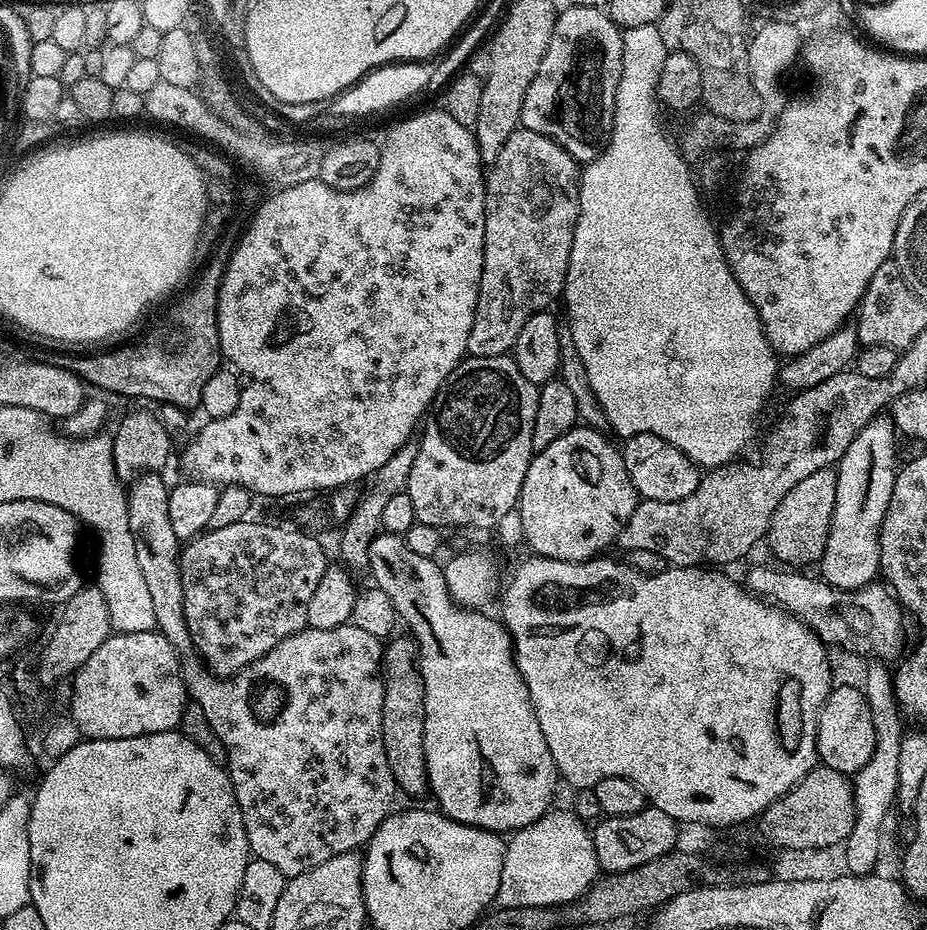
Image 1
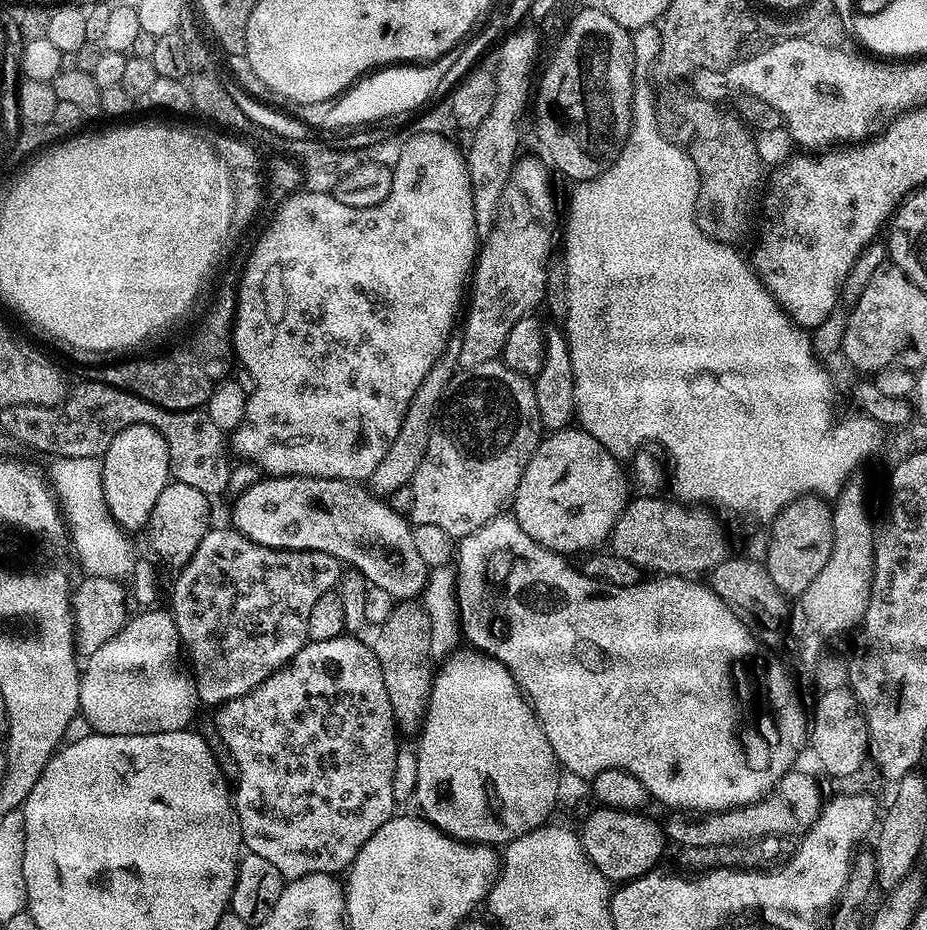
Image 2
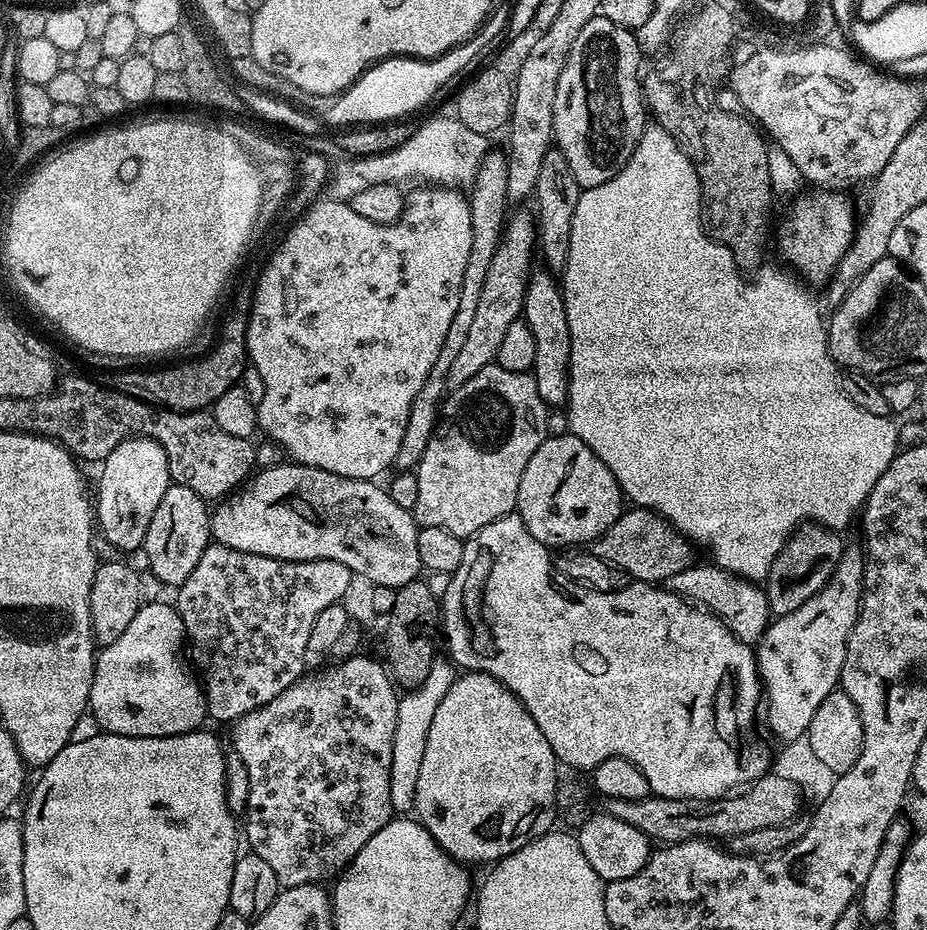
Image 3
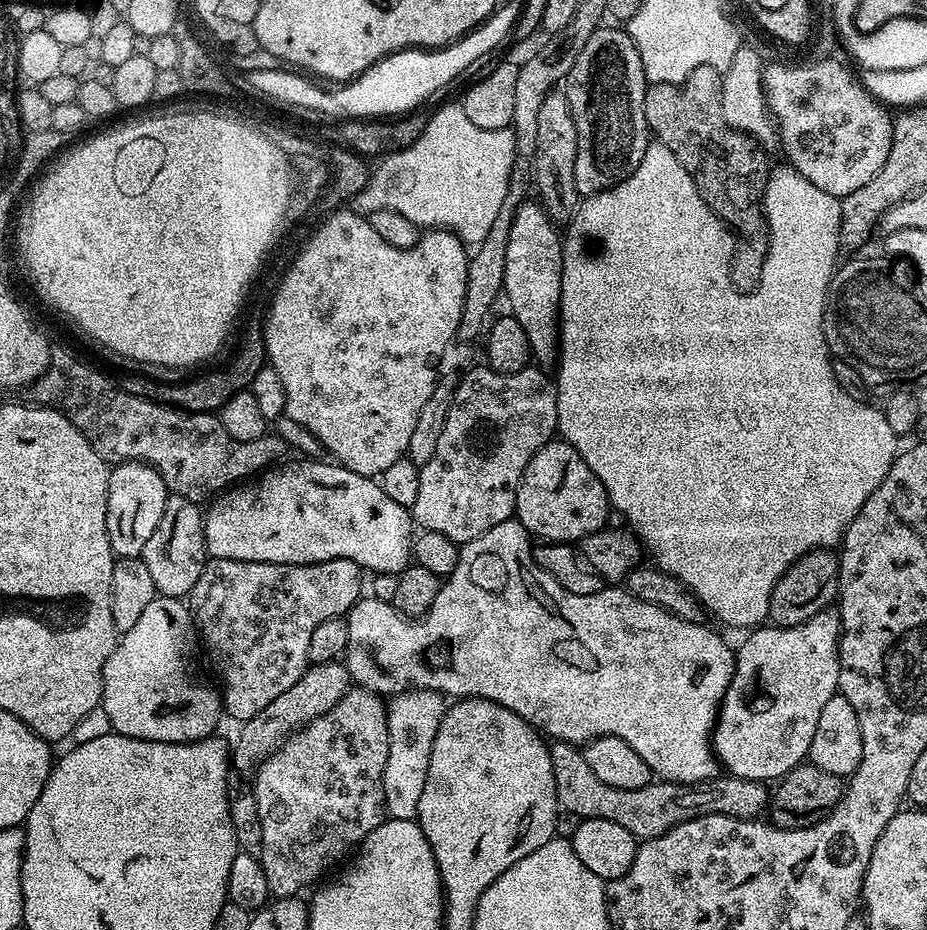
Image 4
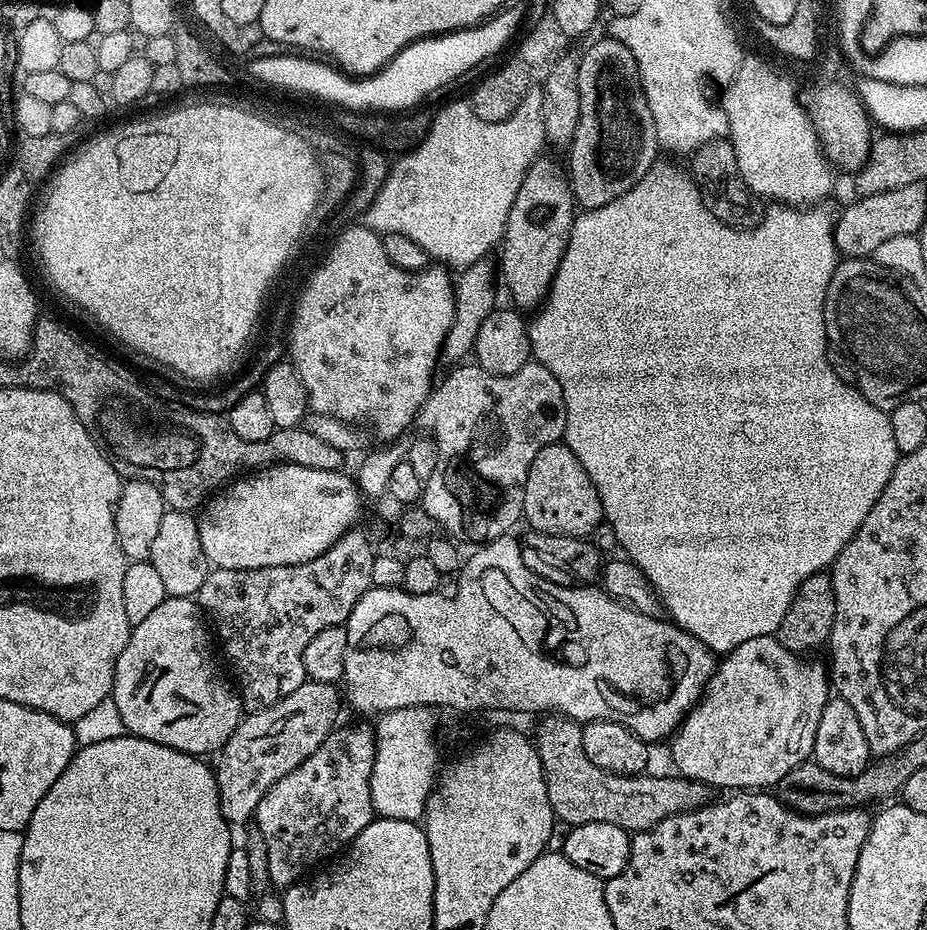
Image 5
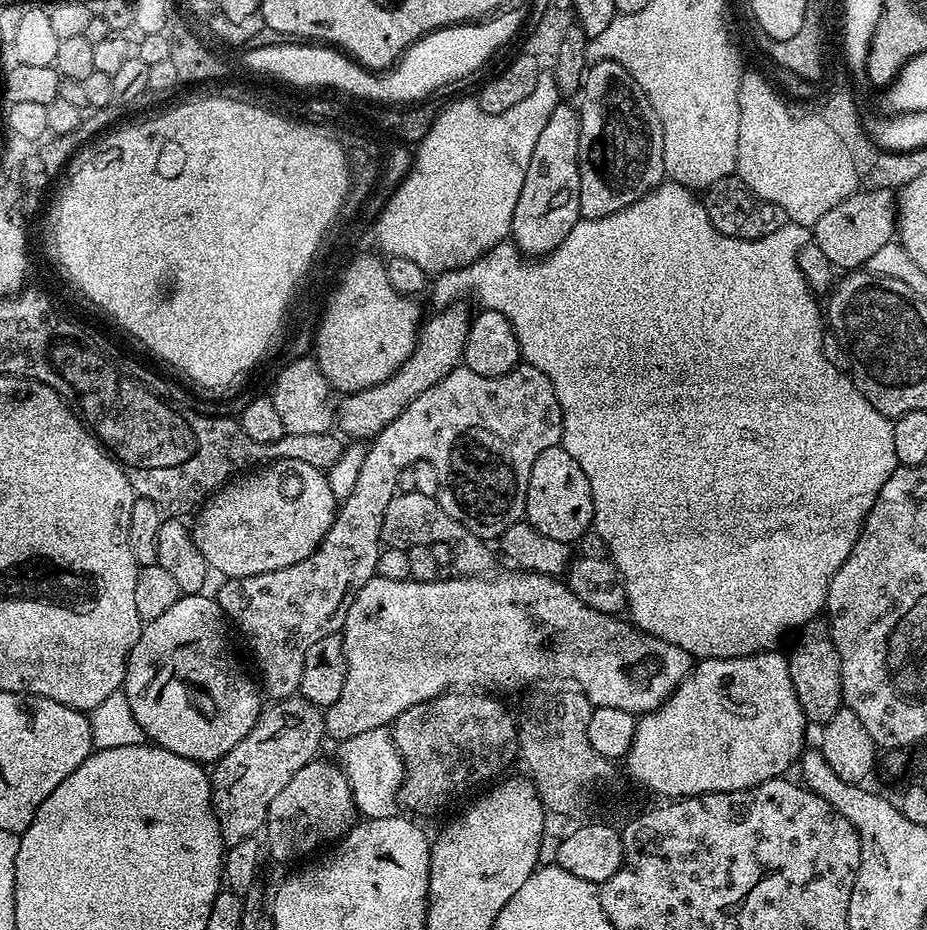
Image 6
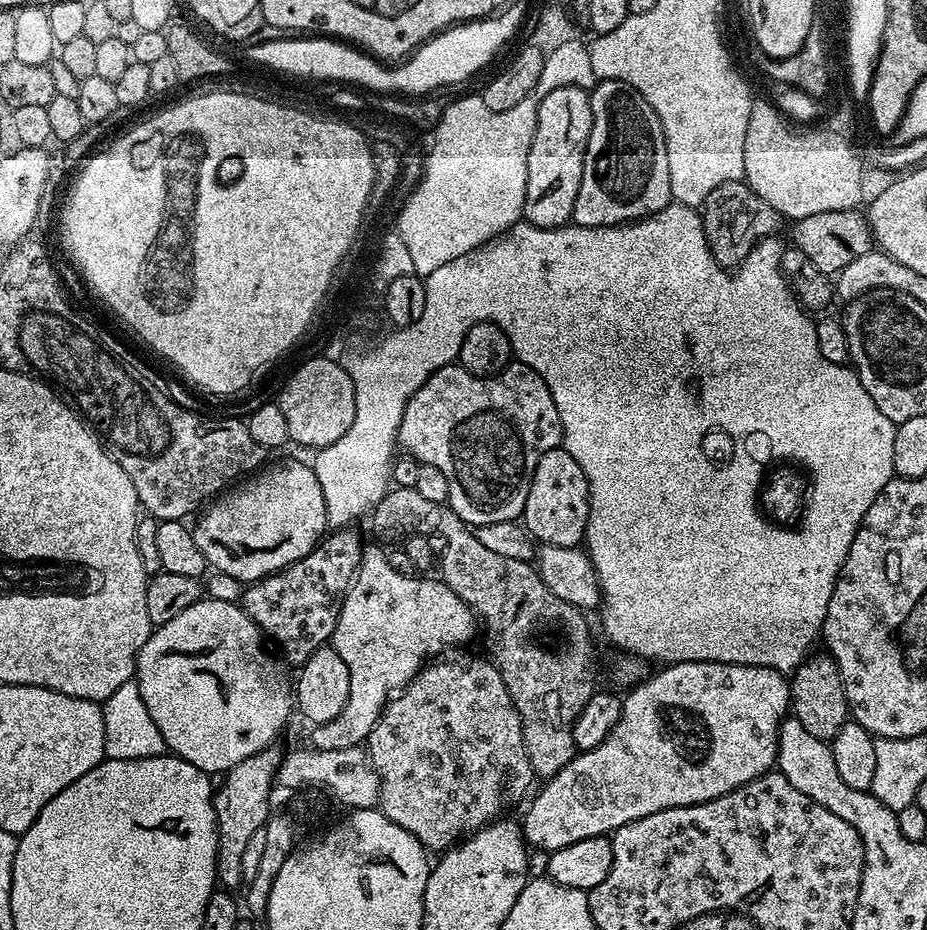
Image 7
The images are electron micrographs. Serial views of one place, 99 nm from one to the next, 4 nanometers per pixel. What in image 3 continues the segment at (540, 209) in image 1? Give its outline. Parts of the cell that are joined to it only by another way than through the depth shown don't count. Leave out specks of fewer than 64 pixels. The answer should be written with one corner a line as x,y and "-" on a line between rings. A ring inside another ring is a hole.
531,211
516,212
512,216
512,221
510,220
511,216
503,225
500,245
494,254
494,260
490,262
486,282
482,282
482,294
478,294
478,307
474,322
470,326
470,335
462,345
462,351
454,357
454,362
450,365
449,389
462,386
462,382
474,378
478,370
493,363
510,322
521,319
528,277
534,268
532,251
535,253
538,248
538,225

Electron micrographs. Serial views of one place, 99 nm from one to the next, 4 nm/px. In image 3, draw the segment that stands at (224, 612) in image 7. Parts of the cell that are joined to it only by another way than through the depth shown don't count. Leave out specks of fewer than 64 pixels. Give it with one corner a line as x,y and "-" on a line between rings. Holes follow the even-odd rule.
141,603
126,631
103,645
96,658
88,707
101,729
113,736
142,738
197,731
206,720
206,697
193,669
180,661
183,652
185,655
186,637
175,607

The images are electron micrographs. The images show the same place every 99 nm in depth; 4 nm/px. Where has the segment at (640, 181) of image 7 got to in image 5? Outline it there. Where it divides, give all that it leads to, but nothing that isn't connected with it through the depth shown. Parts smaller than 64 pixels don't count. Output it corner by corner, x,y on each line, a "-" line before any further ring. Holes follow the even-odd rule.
603,39
594,41
579,57
581,116
567,149
572,198
584,210
606,206
606,202
626,194
658,160
655,122
640,85
634,54
622,42

